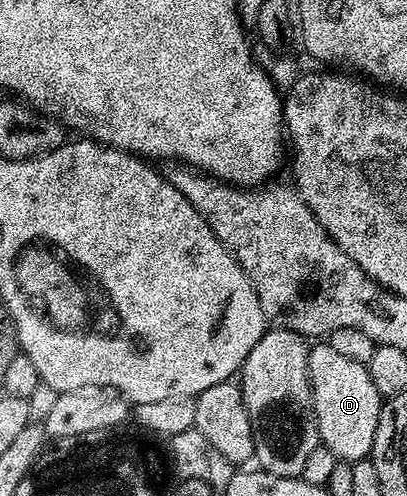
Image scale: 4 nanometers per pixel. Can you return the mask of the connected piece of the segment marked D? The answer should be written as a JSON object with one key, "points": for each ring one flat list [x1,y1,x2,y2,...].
{"points":[[328,341,315,343,318,344,310,347,308,373,321,446,332,449,339,461,367,458,374,450,376,425,384,397,376,385,372,385,367,364,348,361,348,357,336,353]]}

